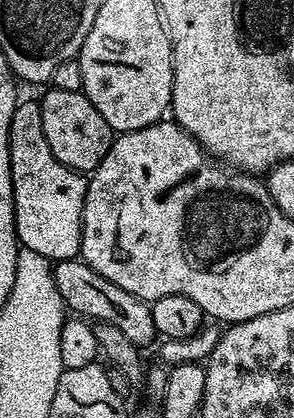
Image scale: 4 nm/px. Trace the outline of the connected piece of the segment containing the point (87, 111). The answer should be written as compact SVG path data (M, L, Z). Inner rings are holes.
M48 87L43 100L38 101L41 110L41 127L45 130L45 138L49 141L49 150L53 150L53 158L75 172L90 174L109 154L113 133L109 122L101 118L97 106L89 102L86 94L73 90L57 90Z

